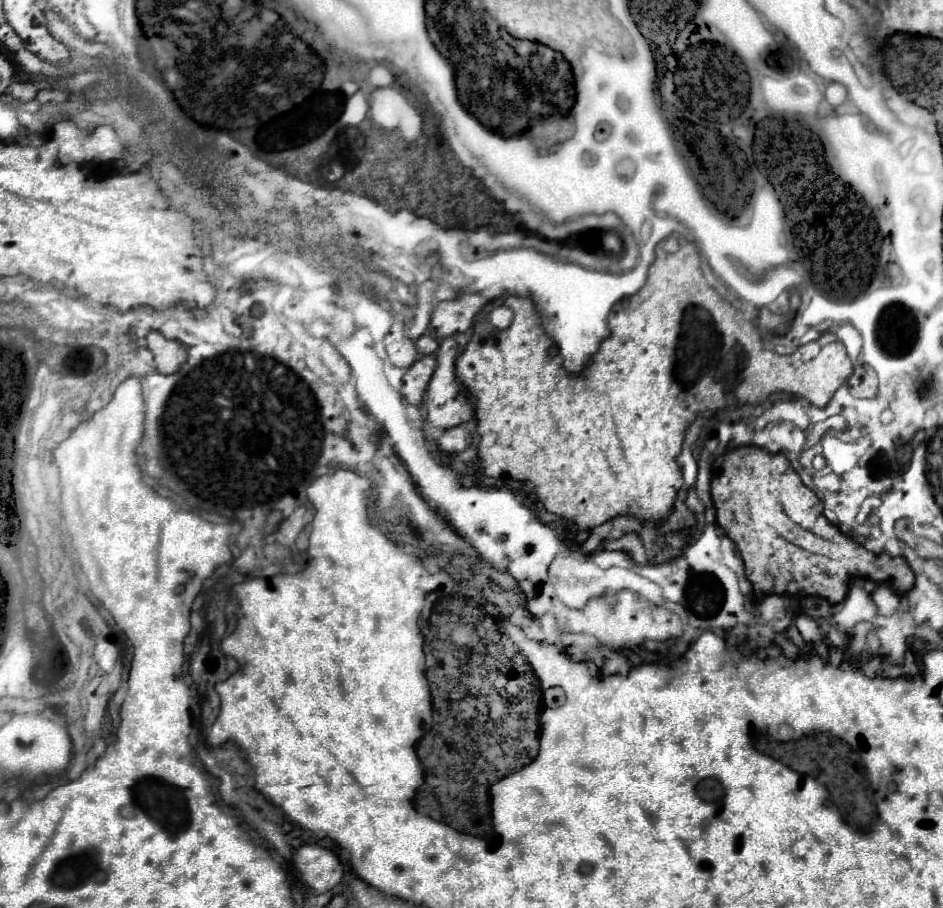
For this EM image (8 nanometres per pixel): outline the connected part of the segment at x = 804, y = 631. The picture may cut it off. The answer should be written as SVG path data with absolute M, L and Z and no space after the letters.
M797 616L795 626L799 628L803 640L807 640L807 642L819 642L819 640L825 640L825 636L821 634L817 622L811 620L811 618L807 618L807 616Z

